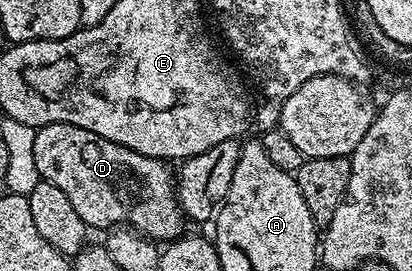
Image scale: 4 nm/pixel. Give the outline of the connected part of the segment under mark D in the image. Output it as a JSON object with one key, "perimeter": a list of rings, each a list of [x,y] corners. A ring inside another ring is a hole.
{"perimeter":[[[67,123],[37,128],[34,140],[39,176],[68,196],[87,228],[125,225],[155,241],[173,241],[183,234],[184,214],[178,204],[176,175],[166,168],[167,160],[144,157],[100,137],[100,133]]]}

